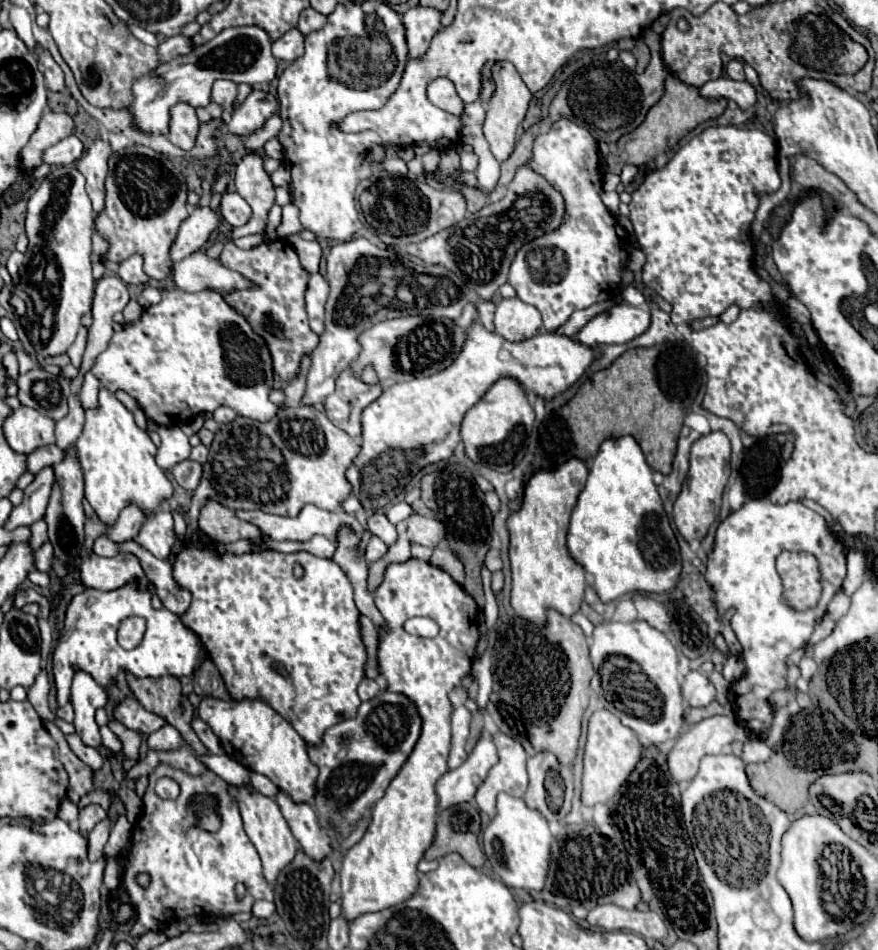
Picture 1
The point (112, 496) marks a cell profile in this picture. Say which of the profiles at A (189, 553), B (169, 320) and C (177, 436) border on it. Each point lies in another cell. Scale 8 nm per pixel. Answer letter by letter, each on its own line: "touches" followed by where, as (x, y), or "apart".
A: apart
B: touches (108, 388)
C: touches (158, 464)

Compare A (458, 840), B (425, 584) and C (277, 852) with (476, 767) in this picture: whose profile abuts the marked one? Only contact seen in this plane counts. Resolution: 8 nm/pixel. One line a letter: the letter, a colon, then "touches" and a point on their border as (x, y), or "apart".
A: touches (456, 804)
B: touches (435, 790)
C: apart

